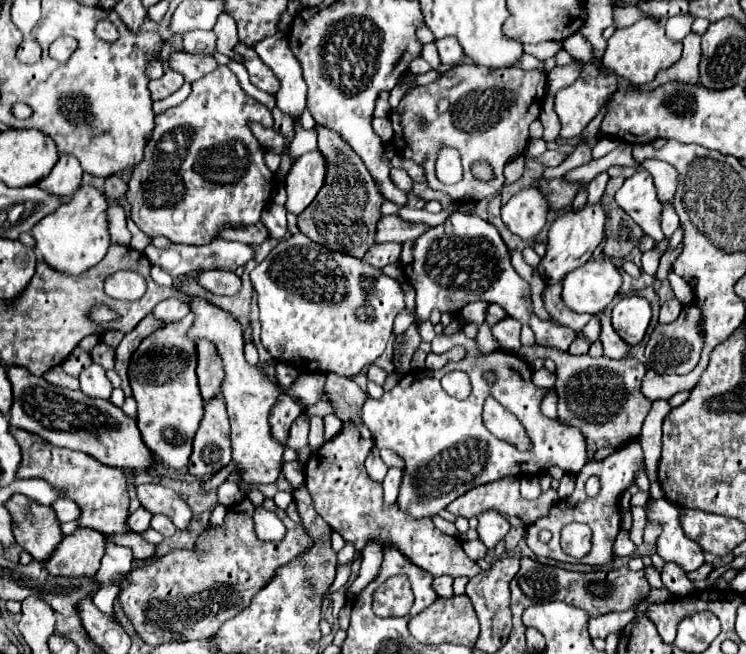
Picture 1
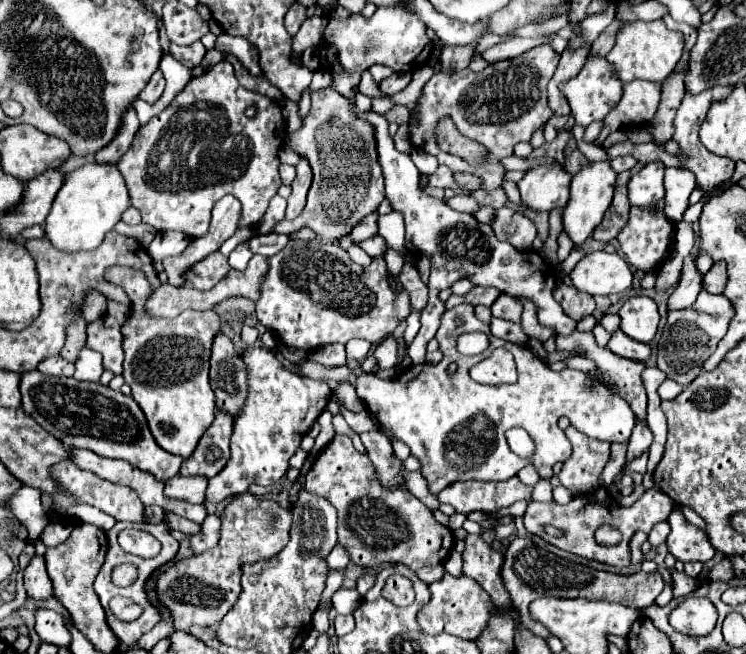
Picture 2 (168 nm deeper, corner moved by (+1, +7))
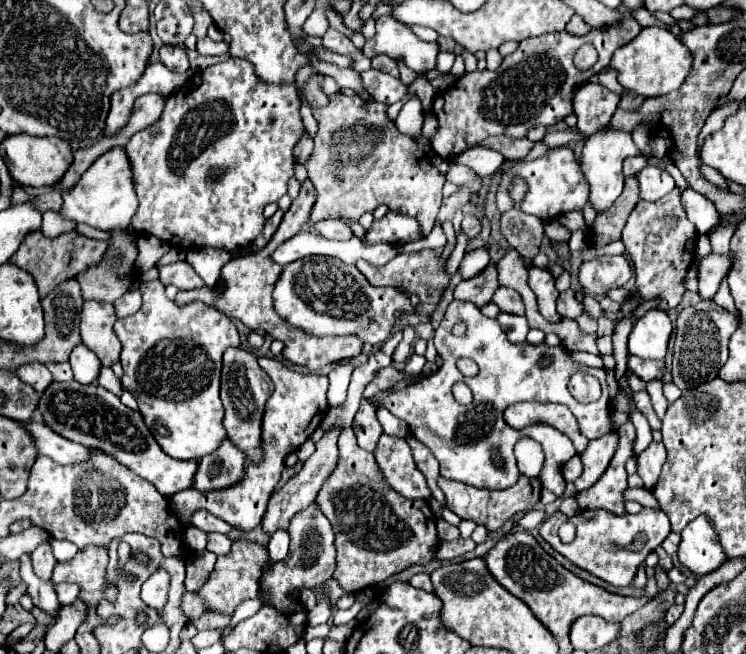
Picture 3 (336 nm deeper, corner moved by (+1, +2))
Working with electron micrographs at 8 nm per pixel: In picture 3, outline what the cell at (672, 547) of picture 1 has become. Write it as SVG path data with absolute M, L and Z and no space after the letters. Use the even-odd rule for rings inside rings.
M698 516L688 522L680 532L682 542L678 548L678 562L696 576L704 576L726 562L722 546L706 516Z

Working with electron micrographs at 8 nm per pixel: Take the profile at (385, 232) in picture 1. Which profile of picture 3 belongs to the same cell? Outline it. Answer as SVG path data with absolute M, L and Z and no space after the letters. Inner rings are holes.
M320 222L316 226L316 232L328 240L350 240L350 238L354 238L352 228L344 222Z

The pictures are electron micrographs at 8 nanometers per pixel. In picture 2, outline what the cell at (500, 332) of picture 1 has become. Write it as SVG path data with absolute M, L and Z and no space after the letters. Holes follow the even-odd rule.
M500 295L494 305L492 305L492 315L494 317L502 317L502 319L510 319L514 323L520 323L520 315L522 315L522 303L510 295Z

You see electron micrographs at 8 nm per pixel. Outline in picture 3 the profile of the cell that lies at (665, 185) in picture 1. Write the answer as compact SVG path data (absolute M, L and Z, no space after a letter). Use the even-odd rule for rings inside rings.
M686 188L680 192L680 200L686 210L688 220L696 226L696 230L700 234L706 234L714 224L718 224L718 220L720 220L718 210L706 196L698 194L692 188Z

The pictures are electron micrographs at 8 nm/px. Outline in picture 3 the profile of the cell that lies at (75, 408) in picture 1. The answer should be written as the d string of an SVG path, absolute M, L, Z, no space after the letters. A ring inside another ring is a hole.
M76 380L52 382L42 392L38 400L38 410L42 414L44 424L50 426L56 434L72 442L80 442L86 448L100 450L112 456L114 460L130 468L134 474L152 482L156 490L160 490L164 496L176 494L192 486L194 468L198 466L196 460L174 460L166 456L158 442L154 442L152 432L146 428L142 414L138 410L124 406L118 396L114 396L98 384L84 386Z

